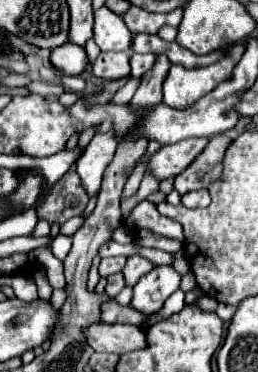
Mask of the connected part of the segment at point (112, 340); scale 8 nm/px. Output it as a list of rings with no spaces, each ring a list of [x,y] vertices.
[[[99,323],[87,329],[87,341],[97,353],[117,353],[125,355],[131,351],[145,349],[147,337],[141,327],[135,325],[109,325]]]

